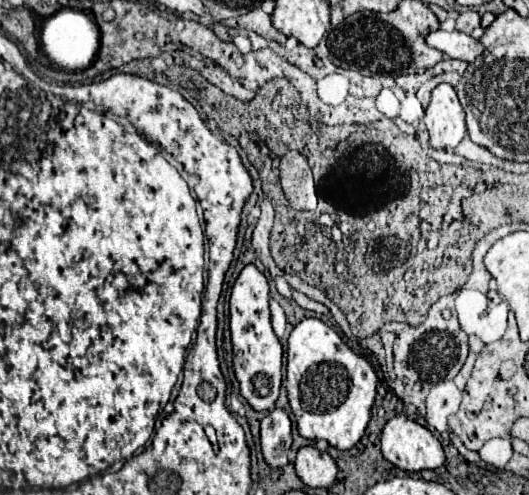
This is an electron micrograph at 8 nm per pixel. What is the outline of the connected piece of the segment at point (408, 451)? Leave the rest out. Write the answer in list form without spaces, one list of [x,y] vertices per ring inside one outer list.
[[[398,414],[386,422],[382,436],[380,436],[380,448],[382,448],[384,460],[388,460],[390,464],[394,464],[396,468],[402,468],[406,472],[434,470],[444,464],[444,450],[438,442],[438,438],[428,428],[420,426],[418,422],[406,418],[402,414]]]

